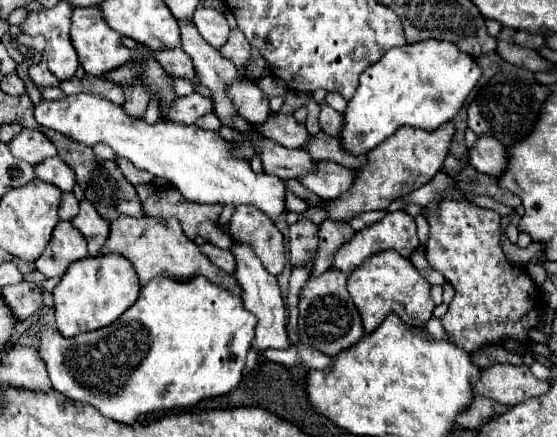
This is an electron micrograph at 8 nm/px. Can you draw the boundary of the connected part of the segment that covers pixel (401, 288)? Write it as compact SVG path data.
M394 249L380 251L368 257L350 277L348 277L348 293L362 317L364 331L372 333L390 313L402 315L400 319L408 325L420 327L432 317L434 301L430 297L430 283L416 271L410 259L404 259Z

